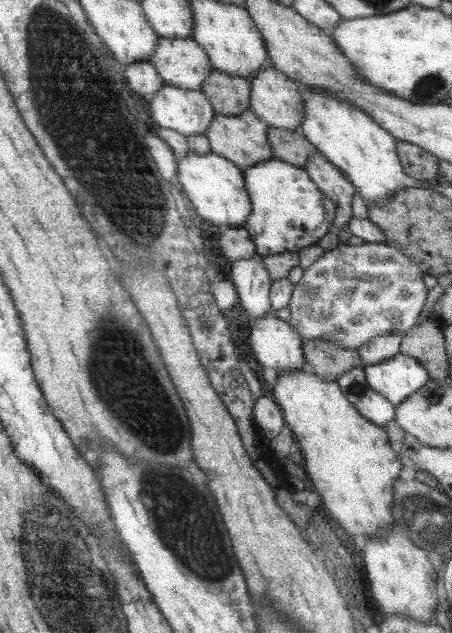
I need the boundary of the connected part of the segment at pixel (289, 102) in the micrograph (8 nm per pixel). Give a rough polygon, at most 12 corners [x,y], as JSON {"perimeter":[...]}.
{"perimeter":[[268,65],[252,84],[251,109],[271,127],[301,131],[299,83]]}

